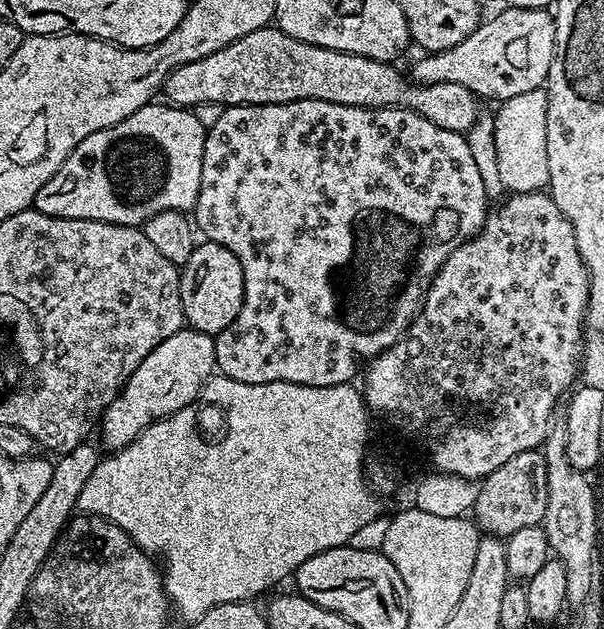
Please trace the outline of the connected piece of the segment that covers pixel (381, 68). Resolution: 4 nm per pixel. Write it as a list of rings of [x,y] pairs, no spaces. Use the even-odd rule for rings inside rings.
[[[269,26],[254,30],[254,34],[246,34],[246,38],[238,38],[230,46],[222,46],[214,54],[202,58],[198,62],[186,62],[186,66],[178,66],[174,74],[166,78],[162,89],[167,103],[173,106],[195,110],[202,102],[218,102],[225,106],[233,104],[285,104],[295,100],[321,100],[334,102],[342,106],[358,106],[359,108],[405,108],[411,112],[422,114],[434,126],[442,126],[442,130],[468,133],[474,126],[476,117],[481,115],[478,97],[466,86],[458,86],[458,82],[434,82],[418,84],[391,63],[375,60],[369,56],[359,56],[338,50],[326,50],[322,46],[314,46],[310,42],[302,42],[298,38],[290,38],[280,28]]]

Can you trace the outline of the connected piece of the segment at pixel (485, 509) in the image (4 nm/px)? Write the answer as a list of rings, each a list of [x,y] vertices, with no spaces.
[[[543,451],[514,454],[510,462],[498,466],[498,470],[483,477],[478,485],[474,523],[481,533],[506,538],[514,534],[514,530],[543,525],[548,501],[546,458]]]

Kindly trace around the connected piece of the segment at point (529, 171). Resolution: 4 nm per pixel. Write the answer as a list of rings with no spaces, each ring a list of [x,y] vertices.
[[[544,88],[526,90],[526,94],[503,101],[497,108],[500,109],[494,112],[494,146],[498,154],[501,185],[512,194],[547,189],[550,174],[550,166],[546,162],[547,91]]]

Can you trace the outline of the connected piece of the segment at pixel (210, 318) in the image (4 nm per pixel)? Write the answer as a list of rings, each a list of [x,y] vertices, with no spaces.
[[[211,242],[197,243],[194,254],[190,254],[190,258],[180,268],[180,297],[187,327],[209,334],[226,330],[226,326],[238,318],[238,310],[242,310],[242,262],[238,262],[238,258],[234,258],[226,246]]]

